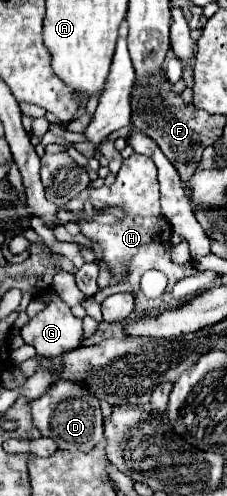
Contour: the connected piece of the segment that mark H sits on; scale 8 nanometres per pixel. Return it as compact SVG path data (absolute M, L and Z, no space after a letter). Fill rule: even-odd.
M130 155L128 159L124 159L118 175L116 175L116 183L112 187L102 187L102 189L92 189L92 191L82 191L80 195L76 195L66 209L70 213L76 215L76 223L82 231L84 237L88 237L94 245L98 245L104 253L104 257L98 263L100 267L100 275L98 275L98 287L112 287L118 285L120 281L130 281L130 283L140 283L140 277L150 271L162 271L168 277L168 287L166 291L172 289L174 283L178 283L180 279L188 277L188 275L196 275L200 273L192 261L178 265L172 261L172 229L166 221L166 217L162 217L162 209L160 209L160 193L158 193L158 181L156 181L156 165L154 161L150 161L150 157L146 155ZM90 199L102 199L106 201L110 207L116 207L120 211L120 219L114 225L102 225L98 221L86 221L82 219L82 203L80 201L90 201ZM120 263L128 263L130 265L130 275L120 275L118 267Z

